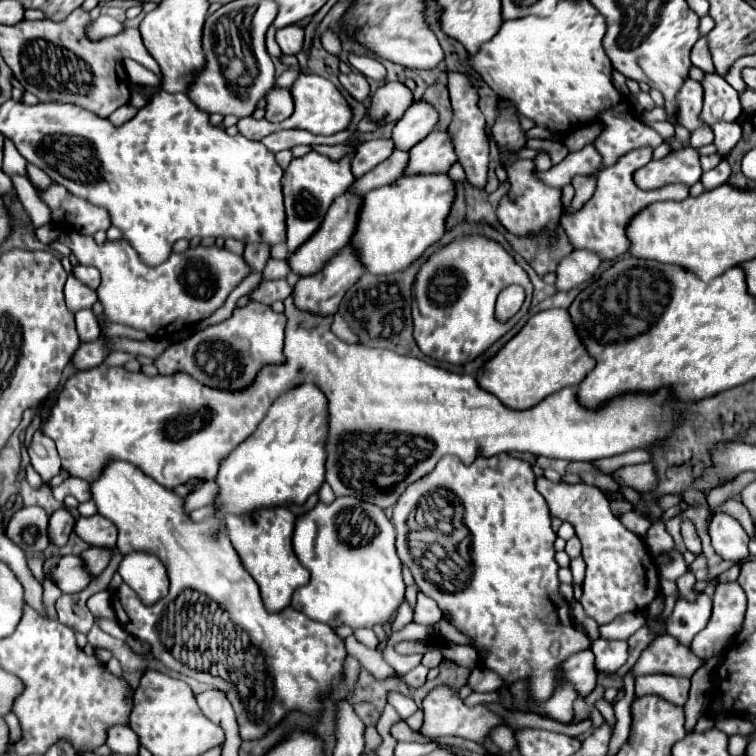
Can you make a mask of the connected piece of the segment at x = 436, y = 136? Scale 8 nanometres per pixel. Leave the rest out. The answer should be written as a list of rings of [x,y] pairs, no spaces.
[[[435,129],[419,145],[409,149],[411,161],[405,169],[405,175],[421,173],[445,173],[457,161],[455,147],[451,145],[451,133]]]

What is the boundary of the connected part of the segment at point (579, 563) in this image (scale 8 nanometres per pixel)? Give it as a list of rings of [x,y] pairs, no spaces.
[[[581,557],[573,559],[571,565],[569,565],[569,569],[571,569],[571,575],[573,575],[573,583],[581,585],[583,579],[585,579],[585,563],[583,563],[583,559]]]

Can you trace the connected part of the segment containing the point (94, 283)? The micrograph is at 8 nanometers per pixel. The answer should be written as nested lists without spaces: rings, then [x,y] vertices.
[[[79,265],[73,269],[73,275],[83,281],[85,285],[89,285],[91,289],[97,289],[99,287],[99,271],[95,267],[85,267],[85,265]]]

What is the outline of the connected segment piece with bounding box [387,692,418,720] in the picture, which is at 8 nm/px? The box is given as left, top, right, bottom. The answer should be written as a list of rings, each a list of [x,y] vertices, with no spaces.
[[[390,692],[387,697],[387,702],[396,709],[403,720],[406,720],[418,710],[416,703],[411,697],[399,695],[399,692]]]

